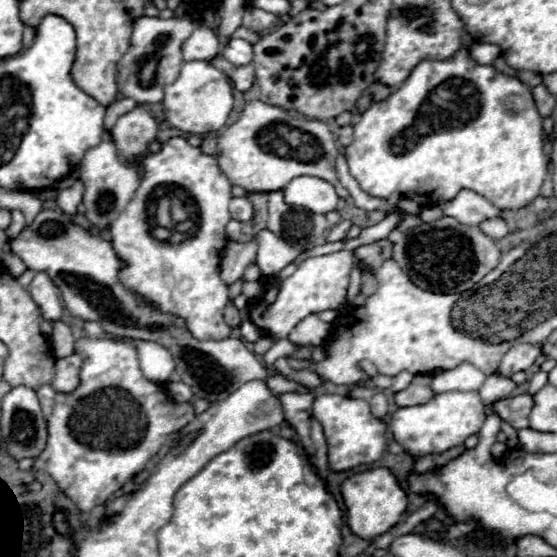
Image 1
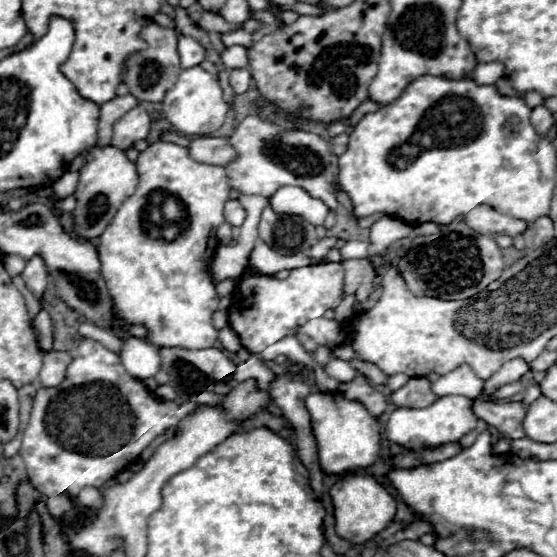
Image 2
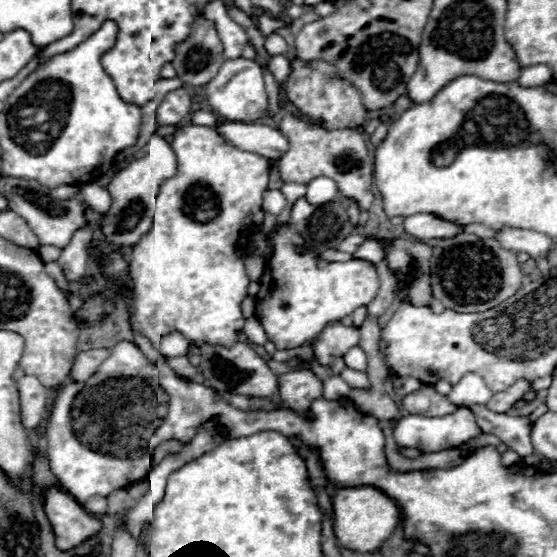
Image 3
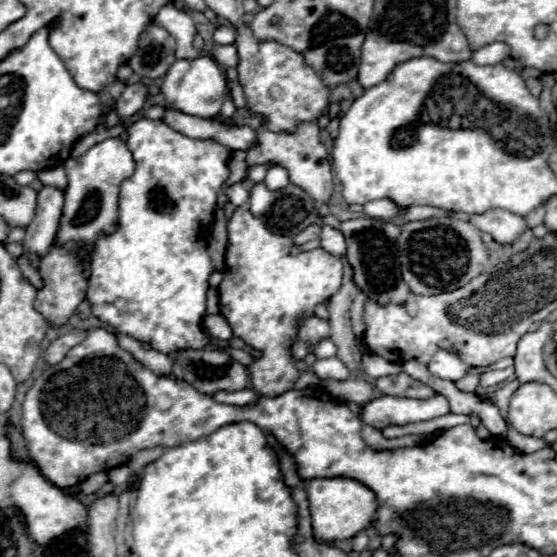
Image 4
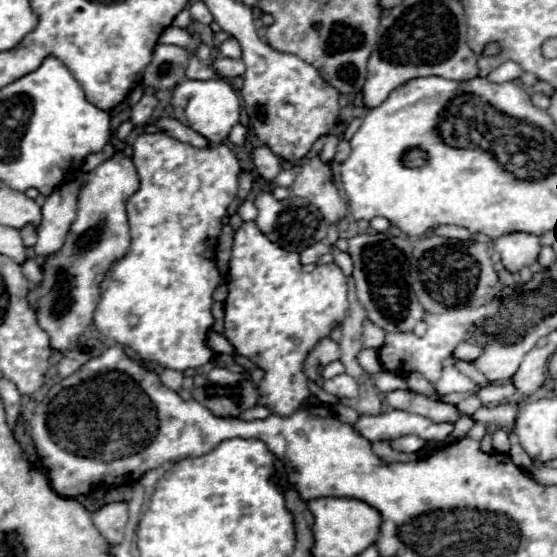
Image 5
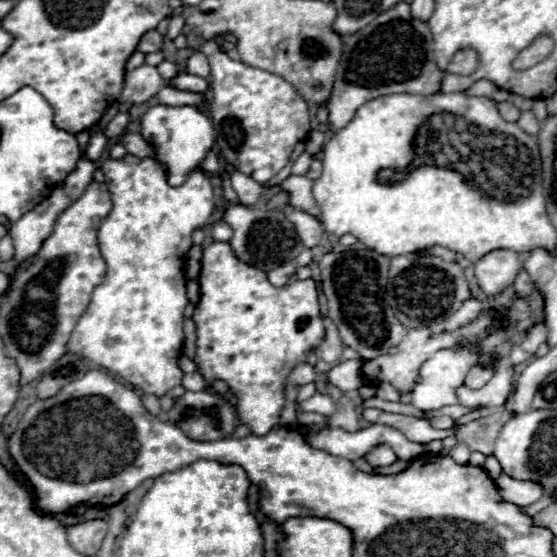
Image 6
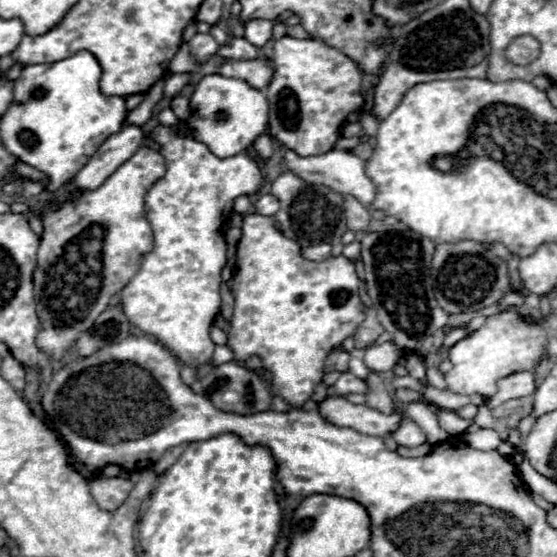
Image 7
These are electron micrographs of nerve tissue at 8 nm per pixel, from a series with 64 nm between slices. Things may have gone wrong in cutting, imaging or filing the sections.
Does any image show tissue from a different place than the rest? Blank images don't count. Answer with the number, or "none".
none

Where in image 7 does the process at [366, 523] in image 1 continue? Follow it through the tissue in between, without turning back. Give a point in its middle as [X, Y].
[327, 529]

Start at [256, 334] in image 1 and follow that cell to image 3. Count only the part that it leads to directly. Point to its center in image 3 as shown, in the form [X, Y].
[255, 332]

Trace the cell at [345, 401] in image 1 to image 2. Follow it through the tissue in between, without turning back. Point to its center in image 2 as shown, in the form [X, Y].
[346, 433]

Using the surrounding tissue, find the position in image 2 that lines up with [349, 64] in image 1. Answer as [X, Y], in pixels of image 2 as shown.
[349, 75]

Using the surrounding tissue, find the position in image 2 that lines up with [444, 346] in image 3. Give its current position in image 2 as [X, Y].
[430, 337]

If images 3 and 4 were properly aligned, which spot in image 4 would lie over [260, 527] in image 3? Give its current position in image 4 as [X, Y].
[240, 518]

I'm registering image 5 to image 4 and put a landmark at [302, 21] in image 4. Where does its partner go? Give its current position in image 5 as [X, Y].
[312, 36]

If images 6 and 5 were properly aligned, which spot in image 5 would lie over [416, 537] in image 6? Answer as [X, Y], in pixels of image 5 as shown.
[438, 522]

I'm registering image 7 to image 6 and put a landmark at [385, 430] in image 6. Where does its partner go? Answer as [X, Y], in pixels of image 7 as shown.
[416, 412]

